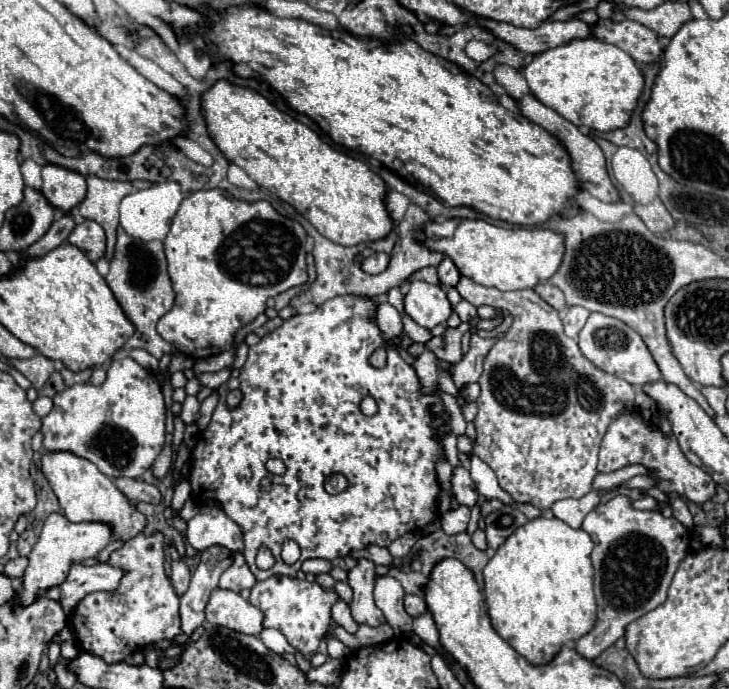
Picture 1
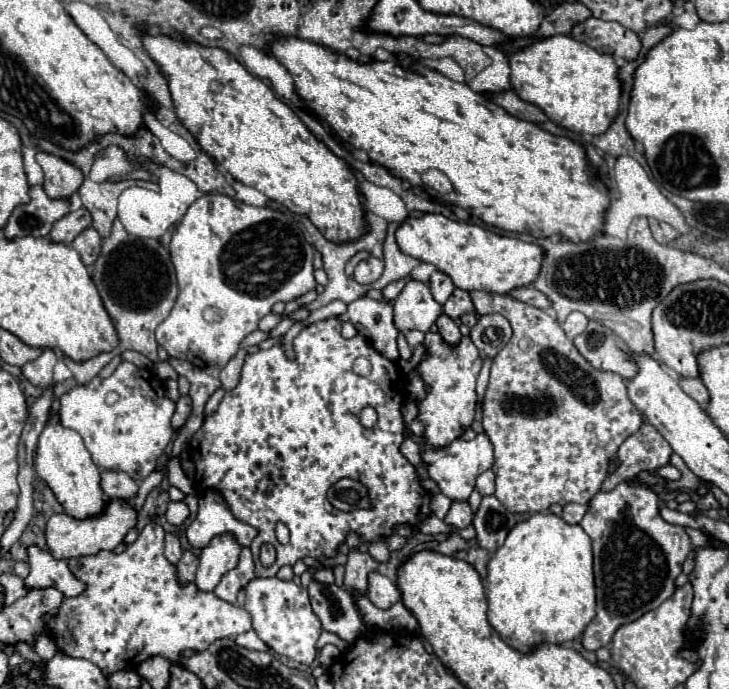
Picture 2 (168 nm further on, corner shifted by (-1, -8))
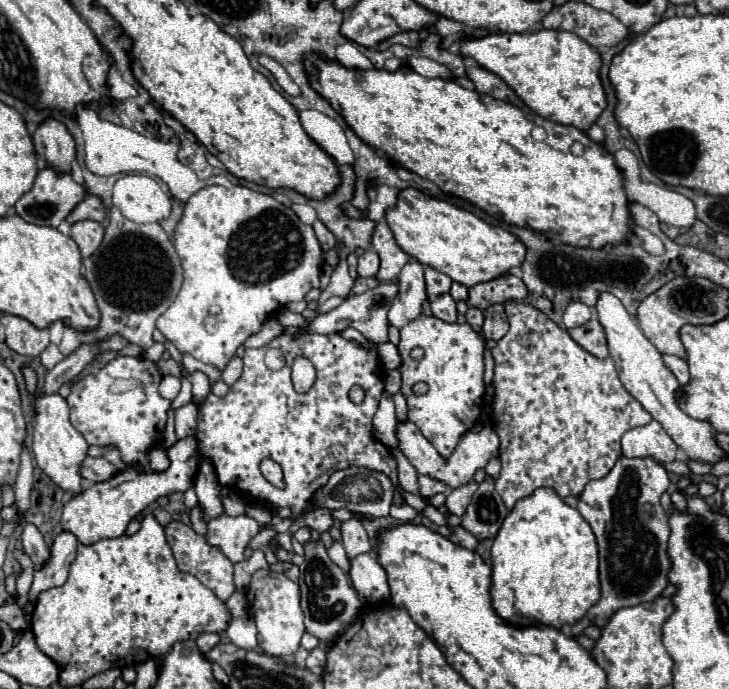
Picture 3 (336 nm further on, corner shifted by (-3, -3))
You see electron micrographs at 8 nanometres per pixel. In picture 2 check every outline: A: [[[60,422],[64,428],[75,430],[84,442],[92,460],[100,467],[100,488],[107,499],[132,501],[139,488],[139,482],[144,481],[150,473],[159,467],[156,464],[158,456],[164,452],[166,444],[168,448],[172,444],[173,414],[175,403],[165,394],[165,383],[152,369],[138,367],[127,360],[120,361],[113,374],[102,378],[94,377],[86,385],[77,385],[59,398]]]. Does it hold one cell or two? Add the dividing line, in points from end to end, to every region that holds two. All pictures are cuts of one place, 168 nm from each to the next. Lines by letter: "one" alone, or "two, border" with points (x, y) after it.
A: two, border (101, 471), (103, 469), (116, 469), (127, 473), (138, 482)

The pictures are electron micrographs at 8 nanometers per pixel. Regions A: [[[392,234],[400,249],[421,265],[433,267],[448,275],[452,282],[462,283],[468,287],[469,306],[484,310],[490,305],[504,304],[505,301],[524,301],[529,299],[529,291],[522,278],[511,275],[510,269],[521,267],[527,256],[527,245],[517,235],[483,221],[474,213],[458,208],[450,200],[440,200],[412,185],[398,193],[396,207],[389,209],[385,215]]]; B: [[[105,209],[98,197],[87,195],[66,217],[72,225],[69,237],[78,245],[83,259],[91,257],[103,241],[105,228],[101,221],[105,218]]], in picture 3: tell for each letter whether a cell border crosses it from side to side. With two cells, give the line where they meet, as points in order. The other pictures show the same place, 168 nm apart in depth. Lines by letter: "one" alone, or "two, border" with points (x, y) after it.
A: two, border (509, 273), (484, 282), (477, 282), (469, 288)
B: two, border (100, 222), (98, 220), (85, 219), (79, 220), (72, 225)

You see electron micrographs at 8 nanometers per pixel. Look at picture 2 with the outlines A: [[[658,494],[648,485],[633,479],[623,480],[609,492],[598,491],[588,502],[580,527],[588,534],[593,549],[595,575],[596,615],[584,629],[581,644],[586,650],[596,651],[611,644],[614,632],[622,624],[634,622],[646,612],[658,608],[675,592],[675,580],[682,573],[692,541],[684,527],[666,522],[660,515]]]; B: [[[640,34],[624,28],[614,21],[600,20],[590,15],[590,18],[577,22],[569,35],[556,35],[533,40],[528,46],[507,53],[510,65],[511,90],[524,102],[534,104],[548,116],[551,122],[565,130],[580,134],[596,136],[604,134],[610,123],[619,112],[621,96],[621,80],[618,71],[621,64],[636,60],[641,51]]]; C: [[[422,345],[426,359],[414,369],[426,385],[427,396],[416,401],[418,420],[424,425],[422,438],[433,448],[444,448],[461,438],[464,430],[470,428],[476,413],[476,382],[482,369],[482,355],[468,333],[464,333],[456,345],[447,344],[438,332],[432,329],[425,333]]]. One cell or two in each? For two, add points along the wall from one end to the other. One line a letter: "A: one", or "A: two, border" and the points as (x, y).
A: one
B: two, border (568, 35), (601, 53), (607, 53), (620, 64)
C: one

